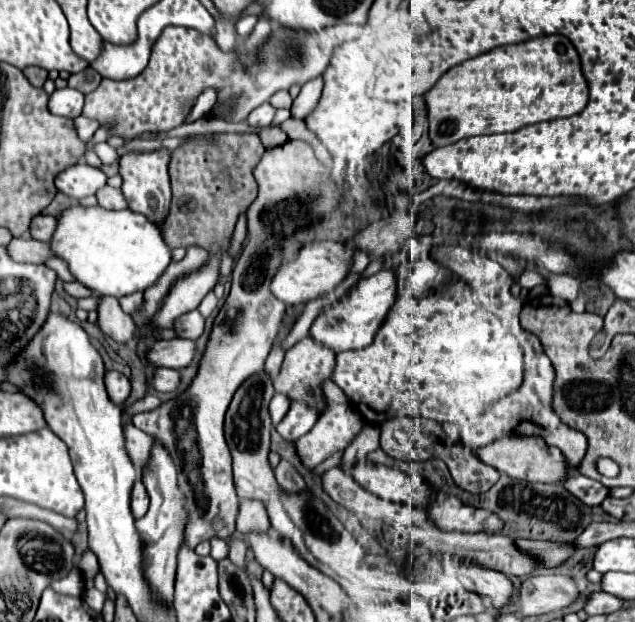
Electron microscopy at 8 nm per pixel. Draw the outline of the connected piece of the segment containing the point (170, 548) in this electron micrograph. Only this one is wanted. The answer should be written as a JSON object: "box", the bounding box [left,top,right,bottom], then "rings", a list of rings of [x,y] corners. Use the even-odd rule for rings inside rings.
{"box":[137,440,189,604],"rings":[[[153,440],[153,450],[151,450],[147,466],[143,468],[141,480],[151,498],[149,512],[141,520],[137,520],[137,530],[145,546],[145,576],[149,578],[149,584],[153,584],[153,590],[157,590],[155,594],[159,594],[161,600],[171,604],[173,602],[173,582],[175,582],[173,566],[177,566],[177,552],[181,548],[183,534],[189,524],[189,512],[185,506],[185,494],[181,492],[179,482],[177,482],[175,462],[159,440]]]}

